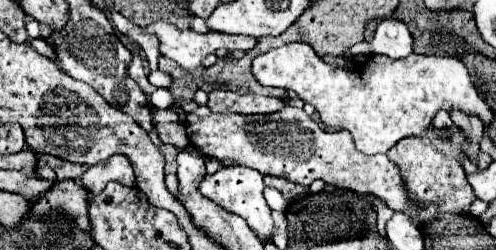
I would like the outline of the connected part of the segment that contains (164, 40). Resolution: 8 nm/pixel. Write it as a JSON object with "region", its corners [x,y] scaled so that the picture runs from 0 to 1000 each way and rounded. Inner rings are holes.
{"region":[[[313,84],[296,108],[288,108],[292,132],[304,132],[321,156],[321,220],[349,236],[369,284],[397,284],[401,268],[409,268],[409,236],[425,212],[442,212],[450,204],[474,204],[474,196],[490,196],[490,204],[506,204],[518,172],[518,156],[510,148],[494,148],[494,140],[458,140],[458,132],[442,132],[442,124],[421,124],[421,132],[393,132],[385,116],[357,116],[353,100],[337,92],[337,84]]]}

